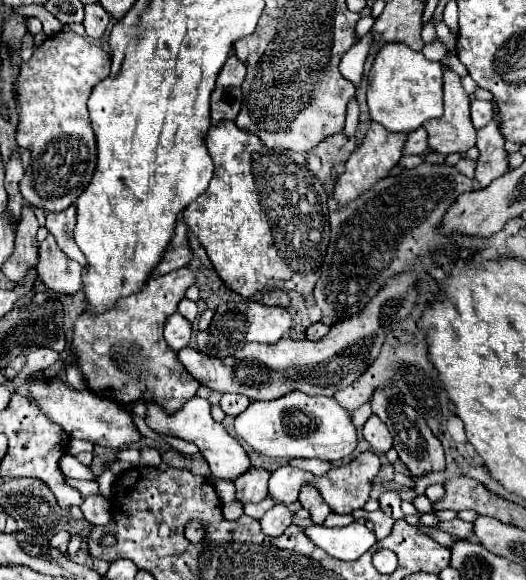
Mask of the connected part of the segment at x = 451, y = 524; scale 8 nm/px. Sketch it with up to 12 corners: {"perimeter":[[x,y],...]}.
{"perimeter":[[461,519],[437,523],[433,529],[449,533],[453,539],[469,539],[471,523]]}

